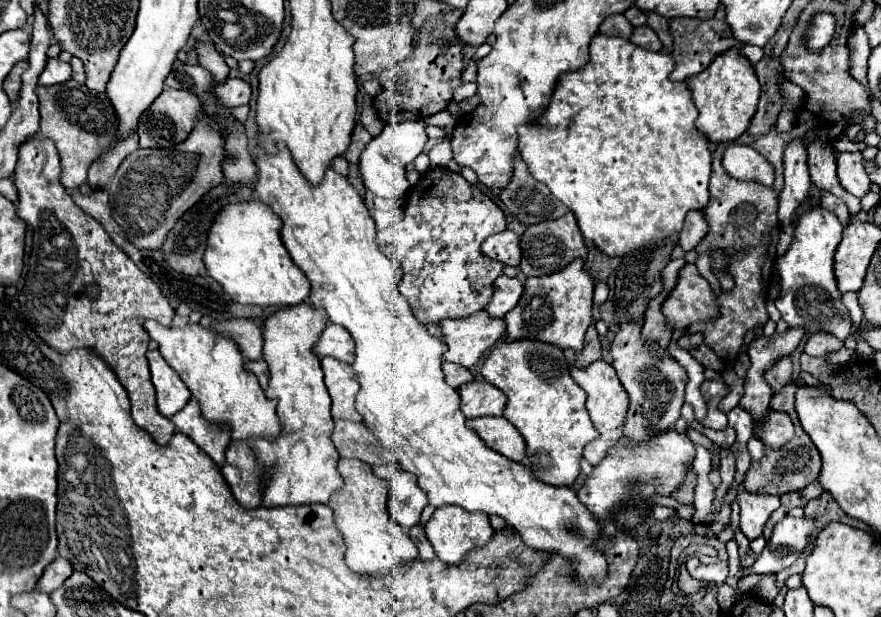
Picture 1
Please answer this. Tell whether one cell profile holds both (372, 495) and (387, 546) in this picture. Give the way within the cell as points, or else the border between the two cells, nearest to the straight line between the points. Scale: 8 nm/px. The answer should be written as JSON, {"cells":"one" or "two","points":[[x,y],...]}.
{"cells":"one","points":[[380,541]]}

